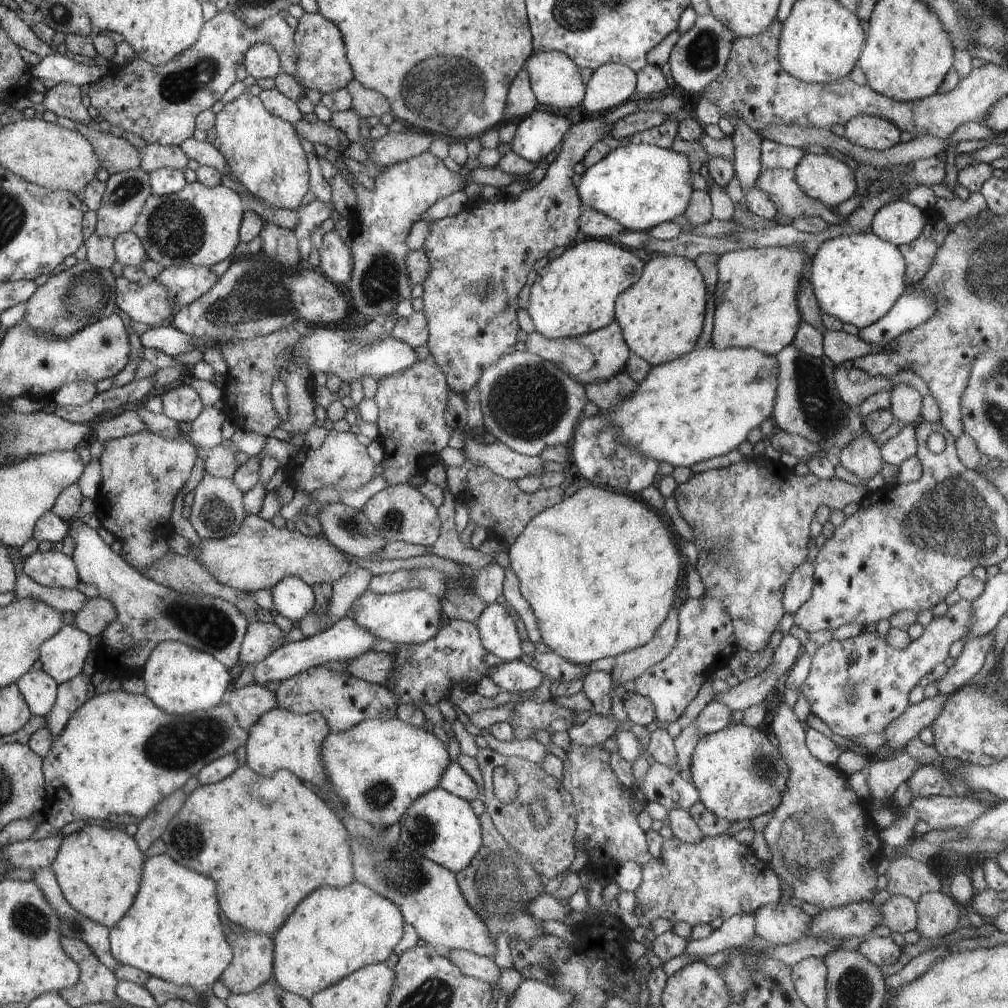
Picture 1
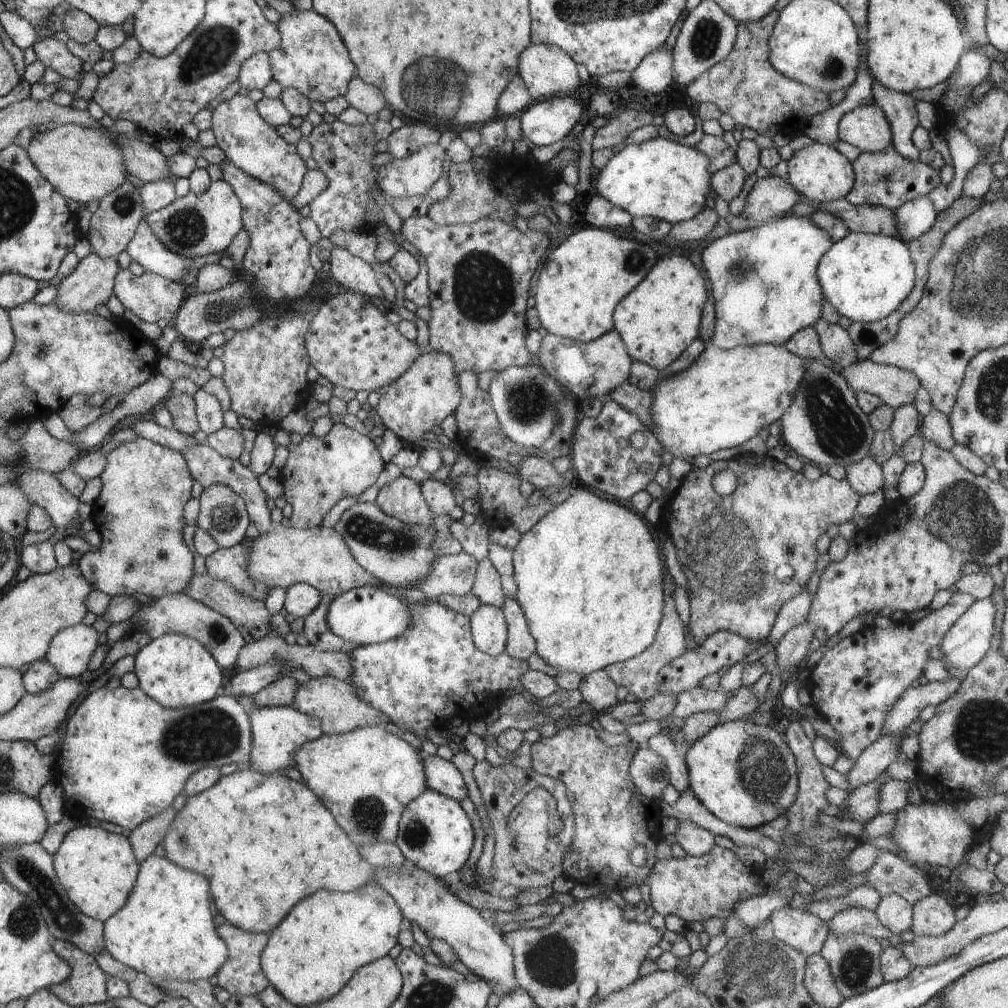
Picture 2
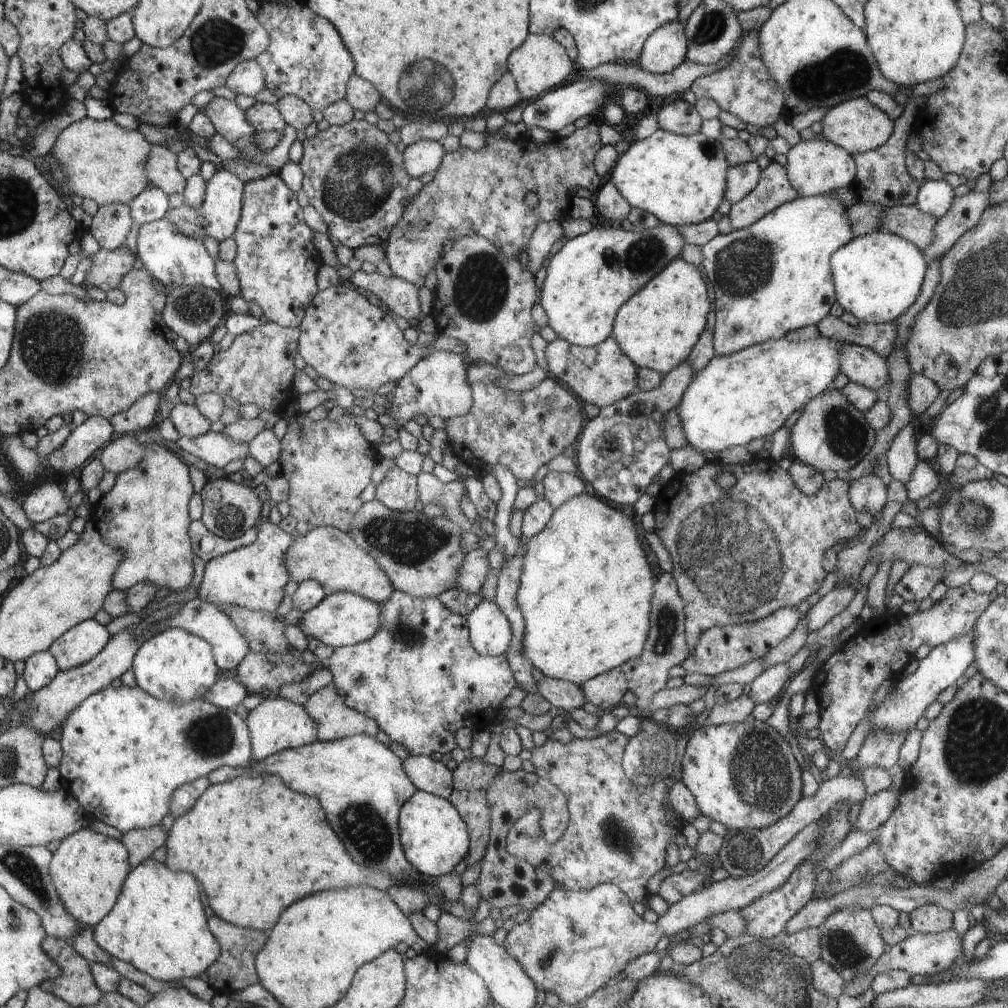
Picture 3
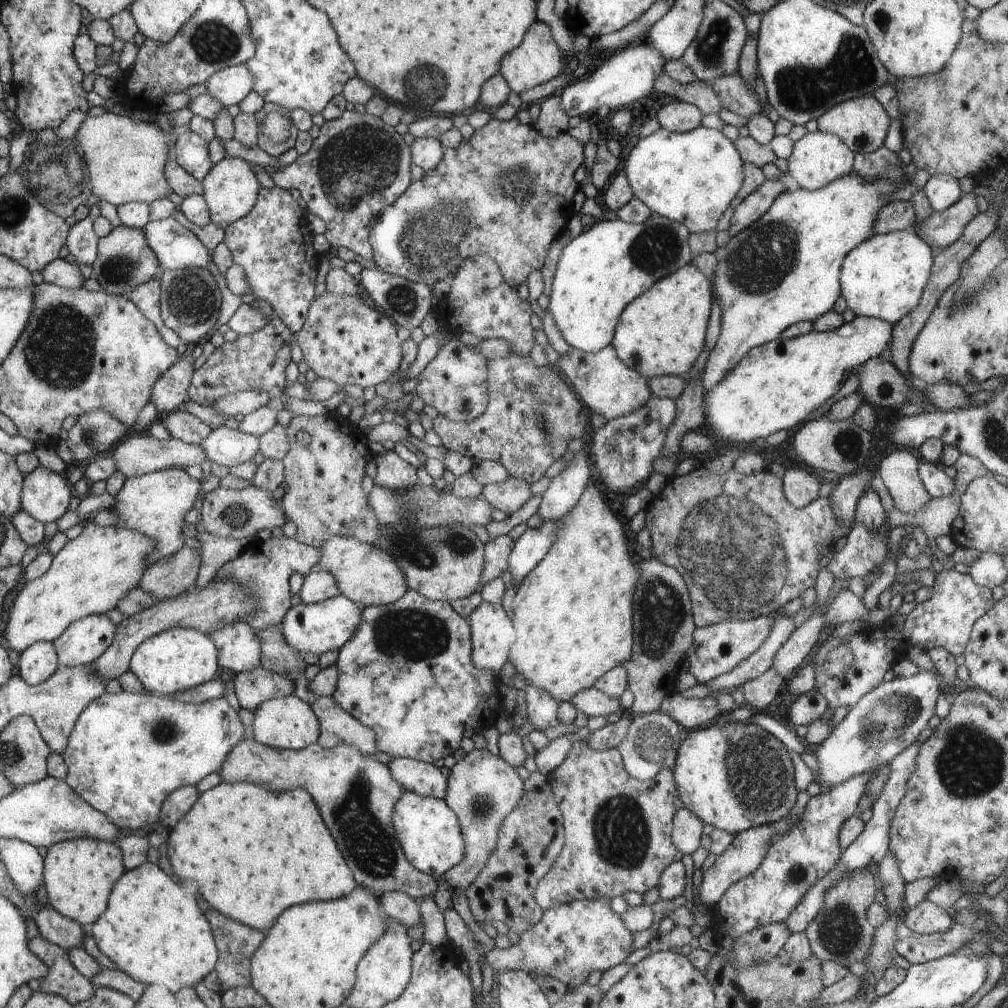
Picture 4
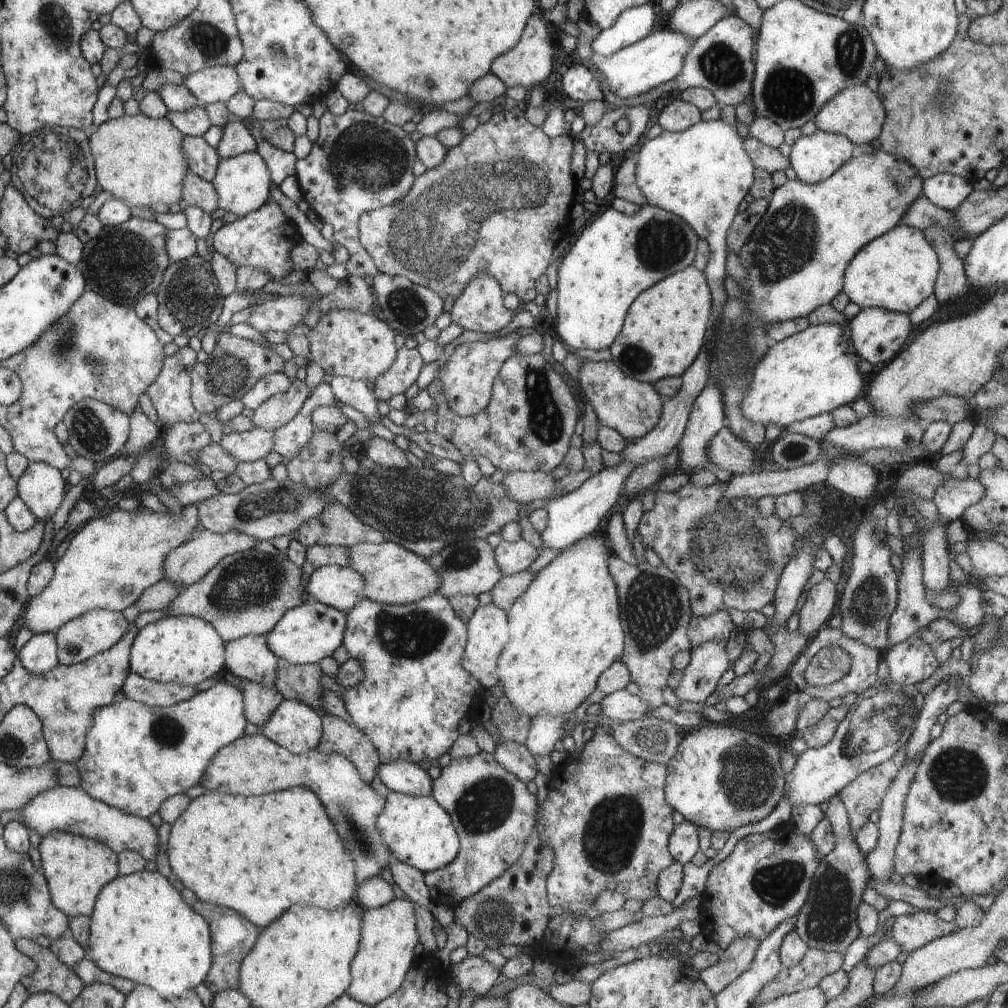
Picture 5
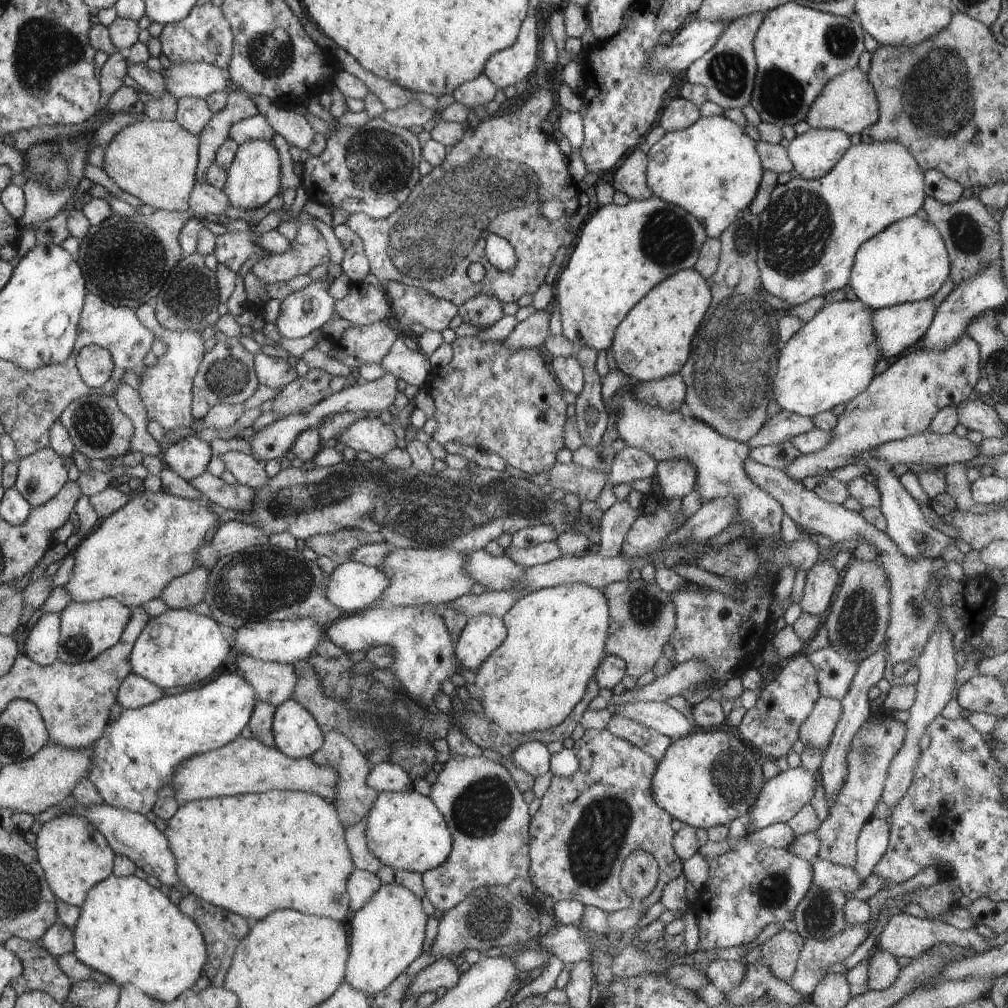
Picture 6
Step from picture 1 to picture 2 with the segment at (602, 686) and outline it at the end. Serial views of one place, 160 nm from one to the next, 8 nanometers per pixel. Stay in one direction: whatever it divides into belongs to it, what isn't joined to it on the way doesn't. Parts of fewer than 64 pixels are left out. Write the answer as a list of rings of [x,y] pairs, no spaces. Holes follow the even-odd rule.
[[[600,669],[583,676],[579,689],[582,692],[584,704],[588,704],[597,715],[609,712],[614,705],[620,702],[616,697],[618,687],[605,669]]]

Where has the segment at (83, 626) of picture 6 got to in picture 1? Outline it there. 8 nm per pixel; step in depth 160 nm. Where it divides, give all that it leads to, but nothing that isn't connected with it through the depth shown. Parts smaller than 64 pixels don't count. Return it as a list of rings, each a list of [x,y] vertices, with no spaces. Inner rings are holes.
[[[64,625],[40,648],[39,659],[43,669],[59,683],[76,678],[90,654],[90,635],[76,625]]]

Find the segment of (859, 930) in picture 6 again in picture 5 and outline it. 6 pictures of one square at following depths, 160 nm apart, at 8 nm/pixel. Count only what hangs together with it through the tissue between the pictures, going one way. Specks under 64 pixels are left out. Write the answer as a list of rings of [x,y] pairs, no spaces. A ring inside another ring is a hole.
[[[809,948],[796,966],[781,966],[776,978],[760,990],[760,995],[753,1005],[766,1004],[803,989],[819,987],[825,978],[842,969],[844,958],[840,952]]]

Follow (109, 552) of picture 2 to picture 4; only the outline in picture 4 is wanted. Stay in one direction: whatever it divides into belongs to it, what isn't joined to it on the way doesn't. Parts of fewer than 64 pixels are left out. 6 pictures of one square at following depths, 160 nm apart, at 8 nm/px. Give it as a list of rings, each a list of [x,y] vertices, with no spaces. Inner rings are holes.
[[[178,468],[162,469],[126,479],[115,496],[116,505],[112,507],[120,516],[116,526],[136,529],[157,540],[157,548],[147,559],[147,568],[152,563],[163,561],[164,557],[175,555],[185,546],[185,536],[182,536],[182,518],[186,516],[188,510],[192,510],[198,492],[200,492],[198,479],[190,478],[184,470]]]

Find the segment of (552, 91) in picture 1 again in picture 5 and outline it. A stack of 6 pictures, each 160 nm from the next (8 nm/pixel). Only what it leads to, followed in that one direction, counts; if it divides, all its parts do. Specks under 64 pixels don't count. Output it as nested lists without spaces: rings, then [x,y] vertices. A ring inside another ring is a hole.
[[[536,14],[528,20],[524,28],[523,37],[512,51],[506,52],[491,65],[491,74],[498,76],[507,88],[524,87],[531,90],[534,87],[544,85],[544,82],[552,72],[552,40],[550,40],[550,28],[548,24]]]

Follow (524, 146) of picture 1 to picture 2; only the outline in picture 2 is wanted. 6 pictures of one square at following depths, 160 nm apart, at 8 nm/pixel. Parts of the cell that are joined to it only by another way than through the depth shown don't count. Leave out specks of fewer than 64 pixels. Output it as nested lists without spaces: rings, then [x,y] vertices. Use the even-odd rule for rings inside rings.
[[[566,95],[535,101],[520,112],[521,131],[530,148],[552,144],[564,138],[584,114],[578,96]]]

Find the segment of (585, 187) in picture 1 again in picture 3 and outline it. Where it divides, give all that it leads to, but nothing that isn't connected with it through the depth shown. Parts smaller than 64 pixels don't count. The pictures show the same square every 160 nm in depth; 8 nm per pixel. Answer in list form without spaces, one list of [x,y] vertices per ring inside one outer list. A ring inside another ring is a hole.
[[[658,129],[650,137],[637,140],[619,155],[608,180],[612,181],[632,207],[650,212],[661,223],[681,227],[697,225],[712,219],[718,206],[722,204],[727,190],[729,160],[719,139],[713,139],[704,132],[680,135]]]

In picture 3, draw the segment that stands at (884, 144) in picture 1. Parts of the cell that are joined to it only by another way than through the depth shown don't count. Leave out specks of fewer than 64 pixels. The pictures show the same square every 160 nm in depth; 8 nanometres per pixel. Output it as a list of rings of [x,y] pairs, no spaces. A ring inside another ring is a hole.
[[[866,97],[850,99],[829,108],[821,123],[821,134],[834,144],[847,149],[852,155],[882,147],[891,138],[895,126],[893,120]]]

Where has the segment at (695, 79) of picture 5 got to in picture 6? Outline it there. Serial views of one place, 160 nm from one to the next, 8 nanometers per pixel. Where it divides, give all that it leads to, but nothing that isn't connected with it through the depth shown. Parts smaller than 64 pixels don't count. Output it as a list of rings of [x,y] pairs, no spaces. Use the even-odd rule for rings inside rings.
[[[760,11],[734,19],[715,46],[687,68],[688,82],[706,87],[709,100],[723,109],[744,108],[751,102],[754,74],[758,74],[758,61],[754,58],[754,34],[766,16],[767,12]]]

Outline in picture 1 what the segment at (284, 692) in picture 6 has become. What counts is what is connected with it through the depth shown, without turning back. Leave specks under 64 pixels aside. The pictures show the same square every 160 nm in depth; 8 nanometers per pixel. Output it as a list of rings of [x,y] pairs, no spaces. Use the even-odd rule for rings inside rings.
[[[82,513],[68,522],[67,535],[74,541],[72,553],[79,578],[96,586],[101,596],[115,604],[117,619],[99,636],[99,654],[114,651],[116,656],[130,658],[130,674],[140,674],[148,655],[164,641],[180,641],[208,653],[232,668],[241,659],[242,644],[250,626],[247,617],[229,602],[220,599],[191,595],[161,585],[139,573],[132,565],[116,554],[98,535],[97,530],[82,520]]]

